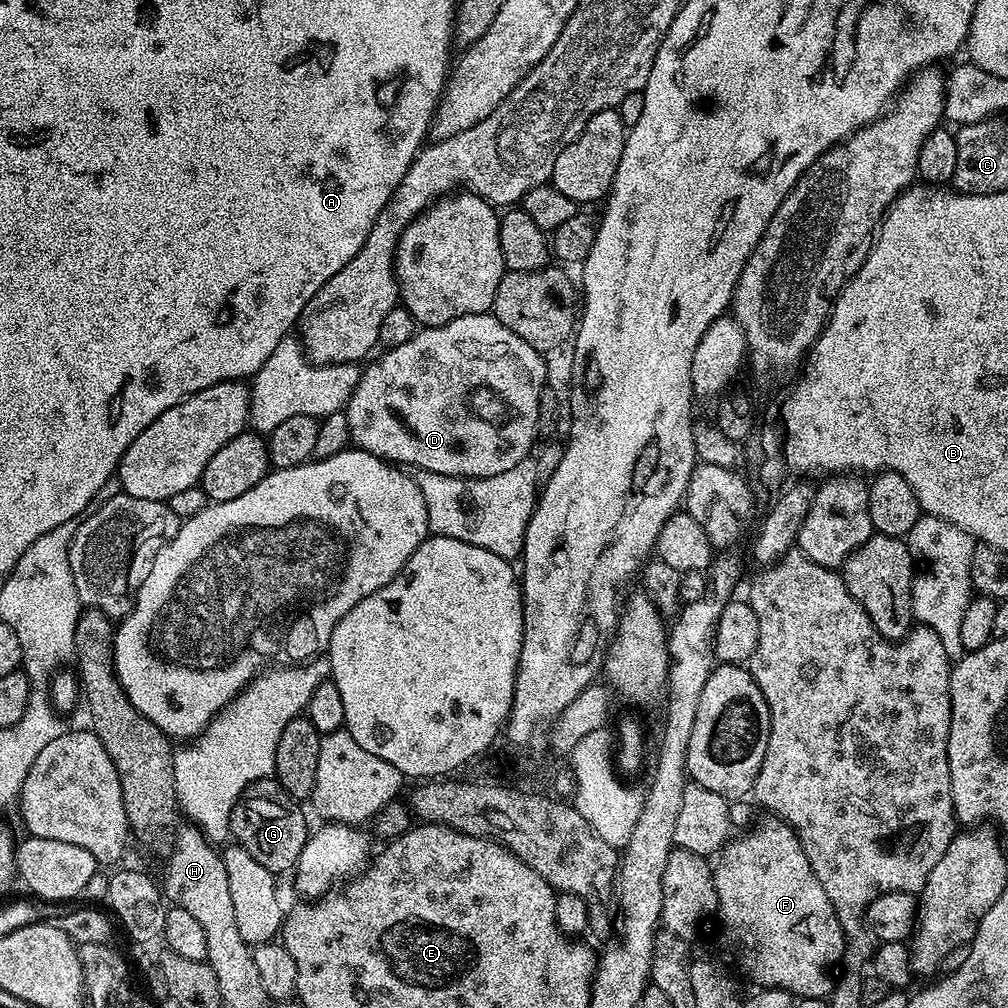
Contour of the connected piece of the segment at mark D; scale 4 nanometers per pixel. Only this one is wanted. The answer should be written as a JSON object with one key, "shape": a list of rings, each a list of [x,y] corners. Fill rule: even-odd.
{"shape":[[[470,314],[454,318],[437,328],[421,327],[414,334],[414,338],[410,338],[410,342],[402,342],[402,346],[394,346],[381,353],[381,356],[369,368],[365,367],[361,371],[358,386],[346,405],[352,435],[351,443],[361,452],[374,454],[381,460],[389,461],[396,466],[413,464],[413,469],[416,470],[424,469],[436,474],[478,479],[505,473],[506,470],[513,469],[518,462],[522,462],[523,459],[530,456],[532,443],[538,440],[540,427],[538,406],[540,405],[540,392],[546,386],[546,380],[544,380],[545,357],[537,352],[534,346],[530,346],[530,342],[518,338],[518,334],[511,332],[501,320],[496,319],[495,315]]]}

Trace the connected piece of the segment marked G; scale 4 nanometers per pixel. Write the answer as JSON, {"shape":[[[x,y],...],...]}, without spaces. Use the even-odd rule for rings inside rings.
{"shape":[[[275,778],[249,784],[230,814],[228,830],[231,839],[241,844],[254,862],[262,862],[262,866],[273,874],[291,873],[310,835],[308,820],[300,808],[303,807],[286,794],[286,790],[282,790]]]}

